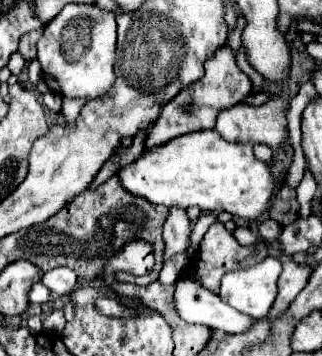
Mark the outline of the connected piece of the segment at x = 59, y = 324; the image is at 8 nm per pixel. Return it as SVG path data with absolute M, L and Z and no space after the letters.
M62 309L53 310L43 321L44 331L51 331L60 334L66 325L66 320Z

